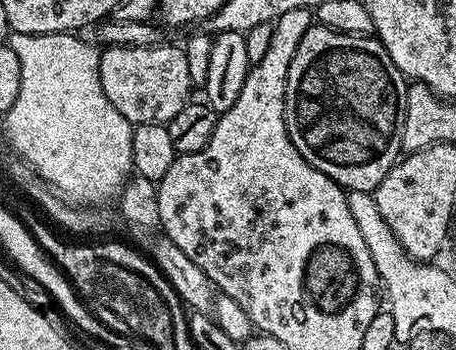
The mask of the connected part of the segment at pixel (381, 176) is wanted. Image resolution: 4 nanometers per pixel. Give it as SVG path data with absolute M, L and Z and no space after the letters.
M313 24L301 44L297 56L289 64L289 80L285 92L287 131L301 156L313 168L325 172L344 190L373 192L400 161L403 145L401 128L405 128L405 100L409 82L393 64L393 56L385 52L378 38L366 34L346 34L328 26Z

